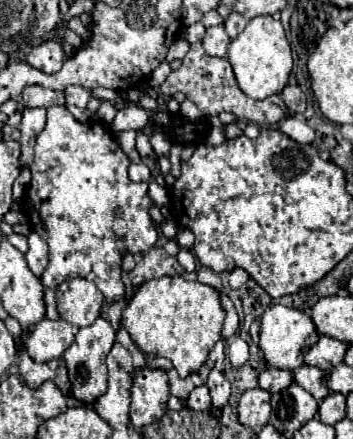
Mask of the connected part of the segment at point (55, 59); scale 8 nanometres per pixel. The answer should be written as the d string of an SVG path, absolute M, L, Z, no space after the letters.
M43 42L39 46L35 46L29 54L27 54L27 62L37 68L43 70L47 74L59 72L59 68L65 64L67 56L63 52L63 46L59 42Z

